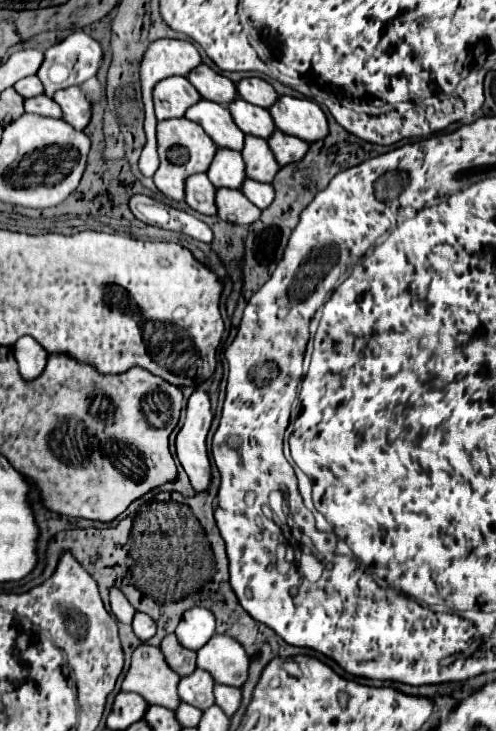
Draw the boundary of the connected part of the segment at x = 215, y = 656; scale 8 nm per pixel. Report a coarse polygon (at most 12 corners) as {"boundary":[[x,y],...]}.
{"boundary":[[229,635],[197,651],[197,667],[221,685],[241,687],[249,657]]}

